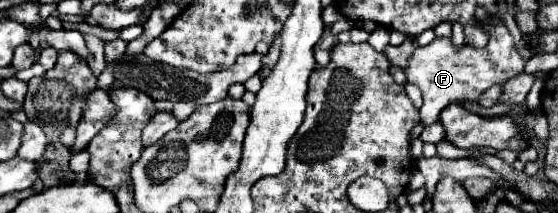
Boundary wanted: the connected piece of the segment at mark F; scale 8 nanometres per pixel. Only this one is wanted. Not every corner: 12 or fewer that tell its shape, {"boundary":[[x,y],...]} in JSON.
{"boundary":[[505,24],[483,50],[435,38],[403,72],[423,94],[423,126],[477,102],[527,62]]}

